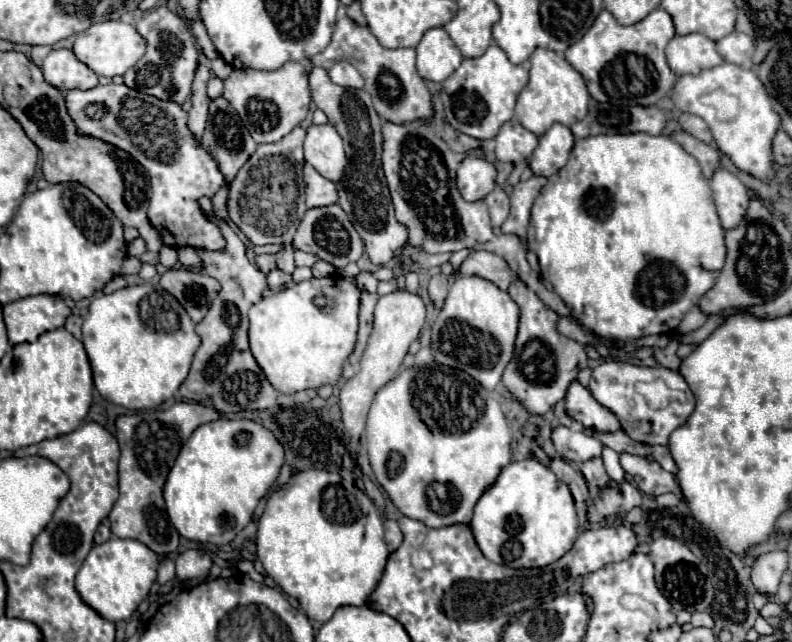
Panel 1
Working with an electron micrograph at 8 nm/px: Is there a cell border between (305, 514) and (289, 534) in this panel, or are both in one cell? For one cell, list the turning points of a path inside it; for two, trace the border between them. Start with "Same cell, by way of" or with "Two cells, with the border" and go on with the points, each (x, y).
Same cell, by way of (295, 524)

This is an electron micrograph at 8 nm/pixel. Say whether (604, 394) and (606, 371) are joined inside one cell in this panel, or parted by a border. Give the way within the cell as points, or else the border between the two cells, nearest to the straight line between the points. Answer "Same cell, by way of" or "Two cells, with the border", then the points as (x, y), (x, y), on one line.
Same cell, by way of (605, 383)

